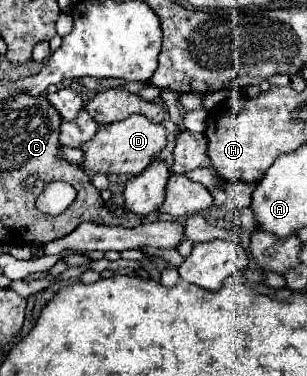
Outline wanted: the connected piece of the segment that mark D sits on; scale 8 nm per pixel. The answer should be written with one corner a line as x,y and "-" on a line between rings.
133,114
121,122
113,122
109,126
101,126
95,138
83,146
85,164
83,168
89,172
101,174
141,174
157,154
167,146
167,128
163,124
151,122
147,116

